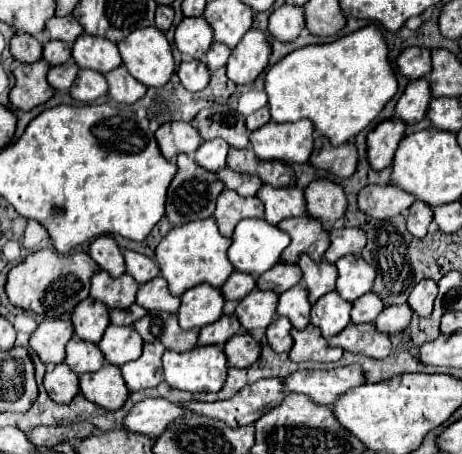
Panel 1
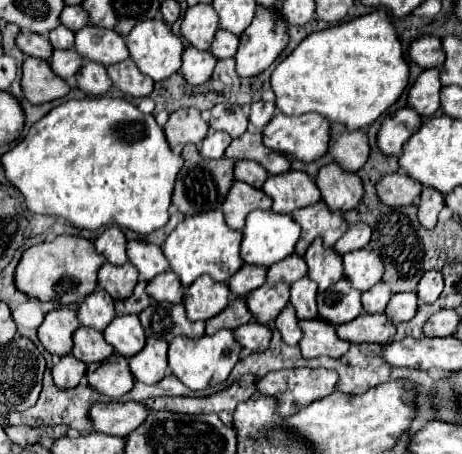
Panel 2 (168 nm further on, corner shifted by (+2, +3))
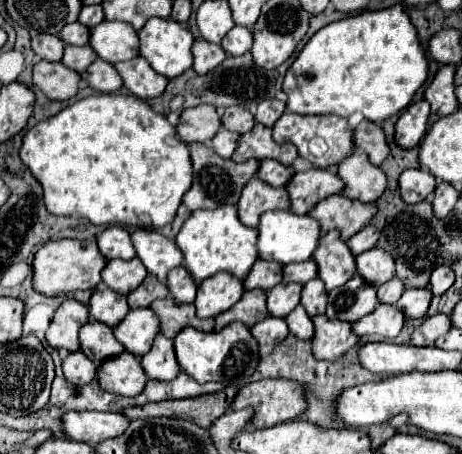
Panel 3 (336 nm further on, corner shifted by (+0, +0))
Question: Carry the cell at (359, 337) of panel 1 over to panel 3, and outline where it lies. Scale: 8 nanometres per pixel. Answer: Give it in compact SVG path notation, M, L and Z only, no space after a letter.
M377 305L373 313L365 315L363 319L353 323L353 333L363 335L383 335L383 337L397 337L403 327L403 313L393 305Z

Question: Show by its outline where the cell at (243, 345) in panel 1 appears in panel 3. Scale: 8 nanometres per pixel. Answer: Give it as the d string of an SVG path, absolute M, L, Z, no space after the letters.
M267 317L265 321L251 327L251 335L257 339L259 345L277 345L287 337L289 329L283 323L283 319Z

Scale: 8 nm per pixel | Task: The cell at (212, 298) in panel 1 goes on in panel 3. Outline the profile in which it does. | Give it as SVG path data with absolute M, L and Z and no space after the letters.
M217 273L205 279L197 287L197 297L195 297L197 317L207 319L223 313L241 299L243 291L245 291L243 281L229 273Z

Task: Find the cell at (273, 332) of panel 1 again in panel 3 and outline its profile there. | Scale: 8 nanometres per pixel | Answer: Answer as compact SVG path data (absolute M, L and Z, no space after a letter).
M297 305L287 317L285 317L285 323L289 327L289 331L297 337L297 339L311 339L313 337L313 323L309 319L309 315L305 315L305 309L301 305Z

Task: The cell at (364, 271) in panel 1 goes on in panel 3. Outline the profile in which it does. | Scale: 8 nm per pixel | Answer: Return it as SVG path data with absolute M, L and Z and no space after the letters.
M373 247L361 255L357 255L357 271L365 279L365 283L379 287L395 275L393 257L379 247Z

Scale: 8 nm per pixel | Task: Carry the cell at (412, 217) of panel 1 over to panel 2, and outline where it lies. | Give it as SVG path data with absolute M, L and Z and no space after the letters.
M423 188L419 202L419 222L429 230L435 228L437 216L443 206L445 206L445 196L441 192L435 192L435 188Z

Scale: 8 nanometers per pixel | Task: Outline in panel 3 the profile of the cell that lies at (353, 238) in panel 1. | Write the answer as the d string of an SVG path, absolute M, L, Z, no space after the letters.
M365 225L357 235L347 239L347 245L353 251L353 255L359 255L363 251L373 249L375 243L377 243L377 229L373 225Z

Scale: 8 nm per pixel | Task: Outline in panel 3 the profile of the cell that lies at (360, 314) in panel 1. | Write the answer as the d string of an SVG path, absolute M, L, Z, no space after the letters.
M395 277L395 279L389 279L387 283L383 283L381 287L377 287L377 299L379 299L379 303L395 303L399 297L401 297L401 293L403 293L405 289L401 287L401 281Z

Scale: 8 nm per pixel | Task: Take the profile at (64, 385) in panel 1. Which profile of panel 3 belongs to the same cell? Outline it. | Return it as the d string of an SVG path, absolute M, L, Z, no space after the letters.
M75 351L69 353L63 359L63 375L69 383L73 385L87 385L95 379L95 365L93 361L83 353L83 351Z

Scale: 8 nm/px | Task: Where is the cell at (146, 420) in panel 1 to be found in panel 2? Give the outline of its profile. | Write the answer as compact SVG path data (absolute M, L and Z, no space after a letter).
M95 402L89 408L89 422L95 432L125 438L147 418L149 410L139 402Z

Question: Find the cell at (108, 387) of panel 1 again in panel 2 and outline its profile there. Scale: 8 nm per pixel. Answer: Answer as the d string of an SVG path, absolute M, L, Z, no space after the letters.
M117 354L109 356L103 362L91 364L87 368L87 380L97 392L109 398L121 398L135 384L135 378L131 376L131 370L127 368L127 358Z

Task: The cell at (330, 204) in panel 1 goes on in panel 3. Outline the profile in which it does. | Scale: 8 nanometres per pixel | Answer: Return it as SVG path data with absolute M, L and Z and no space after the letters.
M355 151L349 159L343 159L337 167L337 175L345 183L343 195L349 199L359 199L361 203L373 203L377 197L365 197L365 195L381 195L385 191L383 171L371 165L367 155L361 151Z

